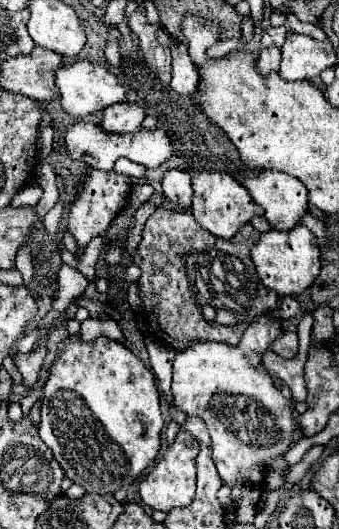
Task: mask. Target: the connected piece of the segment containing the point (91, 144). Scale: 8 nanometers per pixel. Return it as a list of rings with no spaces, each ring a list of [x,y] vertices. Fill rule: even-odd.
[[[81,121],[81,123],[67,129],[65,145],[67,145],[67,151],[71,153],[73,159],[85,161],[93,169],[101,169],[101,171],[111,171],[113,163],[119,157],[127,157],[129,161],[141,163],[145,167],[159,167],[163,161],[169,161],[175,155],[173,147],[171,147],[171,141],[169,141],[169,137],[167,137],[167,133],[163,129],[151,129],[151,131],[141,129],[141,131],[133,133],[133,135],[119,137],[119,135],[109,135],[109,133],[101,131],[101,127],[89,125],[85,121]]]

